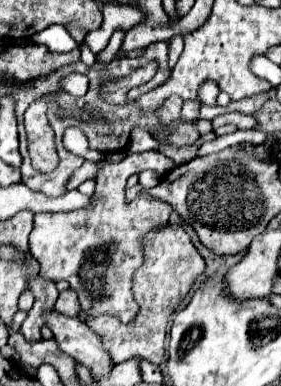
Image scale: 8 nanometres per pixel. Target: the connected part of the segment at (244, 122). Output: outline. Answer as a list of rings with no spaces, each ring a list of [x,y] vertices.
[[[228,112],[212,120],[214,129],[230,123],[235,124],[238,129],[242,130],[254,129],[258,125],[258,122],[251,115],[244,115],[238,112]]]

